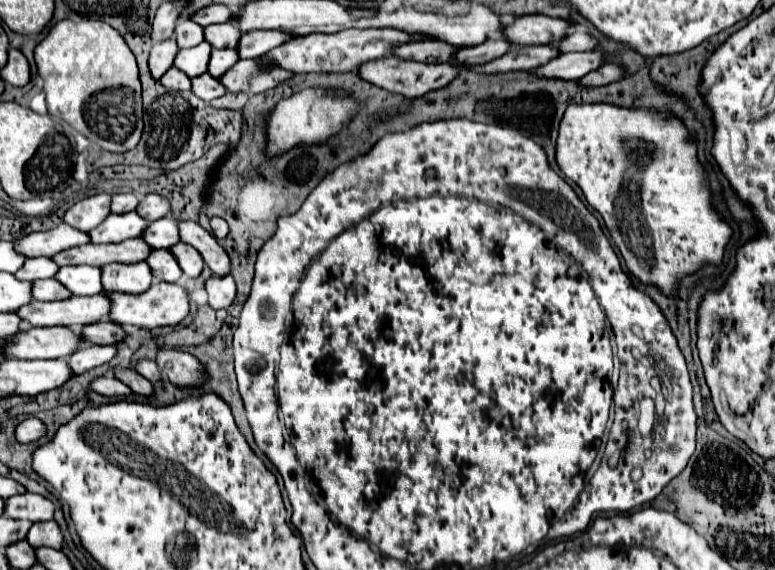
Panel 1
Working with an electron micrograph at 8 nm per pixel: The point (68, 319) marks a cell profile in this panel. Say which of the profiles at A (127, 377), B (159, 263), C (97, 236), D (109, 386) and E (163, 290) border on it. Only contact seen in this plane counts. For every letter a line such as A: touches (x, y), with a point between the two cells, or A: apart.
A: apart
B: apart
C: apart
D: apart
E: touches (110, 305)

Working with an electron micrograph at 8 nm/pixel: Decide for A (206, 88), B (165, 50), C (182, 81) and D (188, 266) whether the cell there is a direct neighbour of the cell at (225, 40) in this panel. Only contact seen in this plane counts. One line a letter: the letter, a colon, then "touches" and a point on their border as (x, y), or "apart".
A: apart
B: apart
C: apart
D: apart

